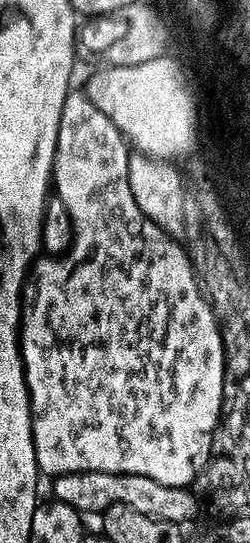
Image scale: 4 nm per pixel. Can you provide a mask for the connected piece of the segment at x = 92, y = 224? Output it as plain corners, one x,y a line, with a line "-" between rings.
72,90
67,93
65,106
61,110
61,126
57,130
57,150
55,151
55,170
53,173
53,188
57,193
57,199
65,202
65,210
69,210
71,229
73,230
73,242
71,248
64,255
48,256
36,259
33,265
33,284
35,280
35,293
30,293
29,303
24,307
21,327
19,329
19,349
23,355
23,369
27,379
27,389
31,395
31,425
33,426
33,450
37,454
37,466
44,477
54,478
73,474
74,472
108,472
109,474
141,474
145,478
153,478
153,482
161,482
164,486
177,486
186,488
196,483
196,477
204,471
209,460
213,456
211,451
211,435
215,427
221,424
221,413
223,412
223,371
225,370
225,350
223,349
223,329
218,320
215,319
215,312
211,309
211,301
207,299
199,277
196,275
195,267
192,264
186,247
178,239
172,238
163,232
153,223
150,218
133,202
133,190
129,190
129,141
121,129
113,126
113,122
88,98
86,91

